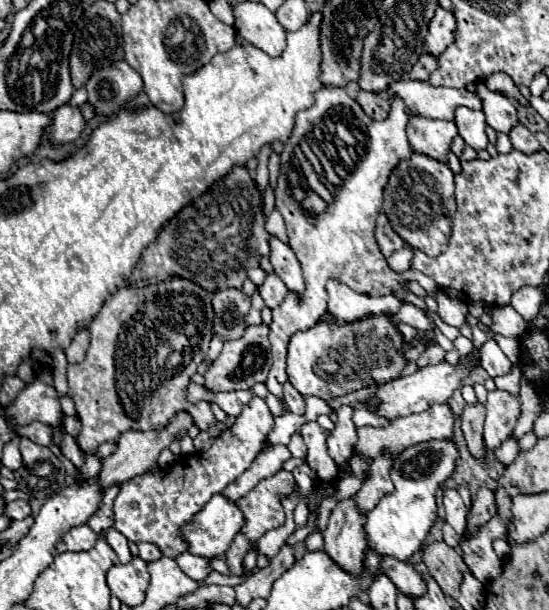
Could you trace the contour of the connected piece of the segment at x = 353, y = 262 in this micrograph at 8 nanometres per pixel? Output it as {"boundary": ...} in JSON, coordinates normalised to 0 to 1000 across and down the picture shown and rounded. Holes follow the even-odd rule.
{"boundary":[[[583,144],[576,151],[576,167],[568,177],[543,187],[539,203],[539,230],[568,233],[583,243],[583,252],[590,256],[590,210],[608,223],[608,230],[597,233],[594,243],[612,243],[608,256],[608,279],[619,292],[619,305],[612,308],[608,331],[597,334],[590,351],[557,351],[546,338],[546,331],[532,318],[532,302],[525,292],[525,262],[536,252],[532,233],[525,233],[521,246],[510,252],[514,275],[506,289],[506,308],[503,308],[503,341],[517,354],[521,374],[525,374],[525,397],[536,410],[550,446],[557,475],[554,482],[539,485],[528,479],[528,485],[517,489],[517,495],[495,508],[495,531],[492,531],[492,564],[495,564],[495,587],[499,597],[492,603],[485,636],[503,652],[514,652],[514,630],[525,623],[521,616],[521,567],[536,544],[565,538],[597,502],[597,485],[590,482],[590,466],[597,456],[616,456],[630,469],[638,469],[652,482],[667,482],[678,489],[692,489],[703,482],[718,482],[725,475],[740,475],[740,461],[758,459],[780,482],[798,477],[798,467],[783,454],[761,443],[721,446],[707,436],[703,423],[696,420],[681,377],[685,377],[685,354],[696,341],[696,311],[707,298],[707,289],[714,275],[732,262],[743,259],[750,243],[740,226],[740,203],[747,197],[750,184],[740,180],[736,167],[718,161],[710,187],[699,200],[685,200],[663,187],[656,170],[641,164],[627,144]],[[554,223],[554,226],[546,226]],[[525,249],[525,256],[521,256]]]}

